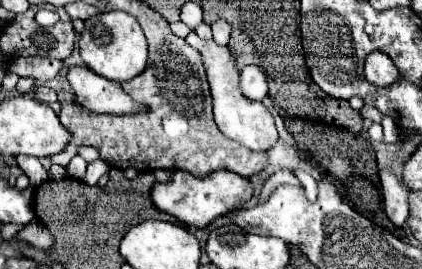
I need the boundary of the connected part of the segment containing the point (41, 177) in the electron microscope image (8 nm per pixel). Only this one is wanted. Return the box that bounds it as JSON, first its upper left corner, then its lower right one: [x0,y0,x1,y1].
[17,155,49,187]

